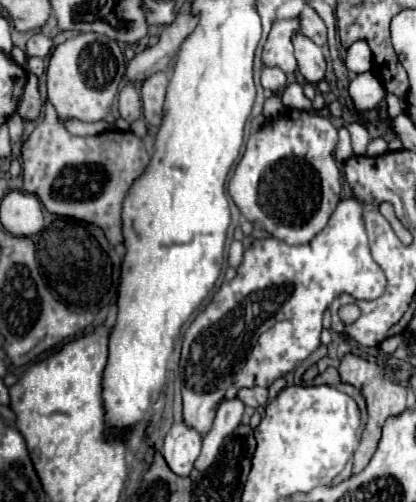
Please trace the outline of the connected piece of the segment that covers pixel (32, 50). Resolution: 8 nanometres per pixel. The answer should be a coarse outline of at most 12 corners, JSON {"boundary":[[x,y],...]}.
{"boundary":[[34,34],[26,42],[28,56],[44,58],[52,50],[52,40]]}

